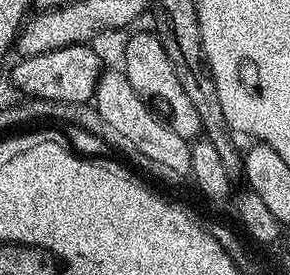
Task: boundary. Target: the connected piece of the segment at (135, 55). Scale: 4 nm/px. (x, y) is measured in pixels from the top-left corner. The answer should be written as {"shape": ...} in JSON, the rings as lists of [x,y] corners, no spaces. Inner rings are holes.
{"shape":[[[156,32],[149,33],[133,33],[128,34],[129,42],[125,45],[125,66],[123,72],[127,83],[131,83],[131,87],[135,87],[137,94],[149,104],[149,108],[157,114],[161,120],[168,123],[171,131],[175,131],[175,135],[183,135],[183,139],[187,139],[191,143],[198,140],[202,136],[201,120],[199,119],[199,111],[195,111],[195,107],[191,107],[191,98],[187,96],[187,91],[183,91],[175,71],[171,67],[171,59],[167,59],[167,51],[163,51],[163,43],[158,39]]]}

